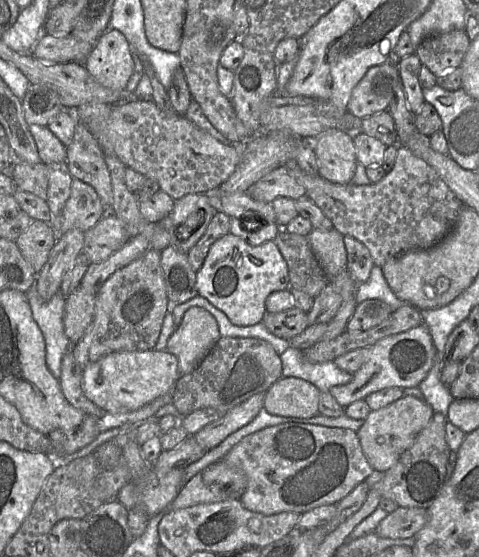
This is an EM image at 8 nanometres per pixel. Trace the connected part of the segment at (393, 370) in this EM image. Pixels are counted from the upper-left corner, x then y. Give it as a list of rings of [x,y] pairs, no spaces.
[[[421,324],[406,332],[391,335],[377,341],[371,347],[371,354],[352,380],[345,384],[331,388],[329,391],[343,407],[362,400],[371,393],[385,388],[400,387],[415,388],[425,379],[436,357],[432,337],[428,327]]]

